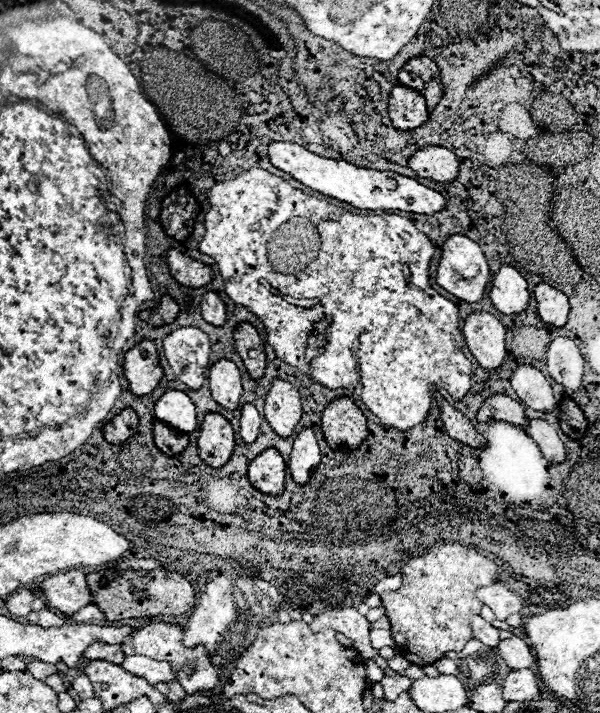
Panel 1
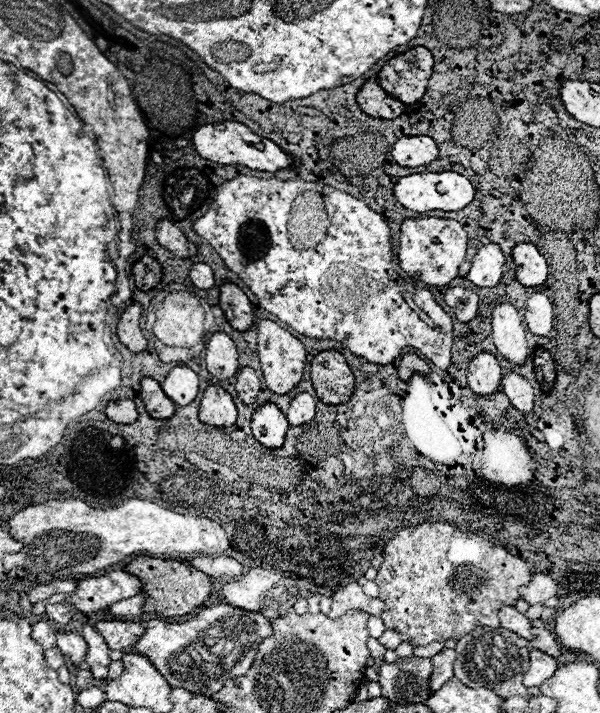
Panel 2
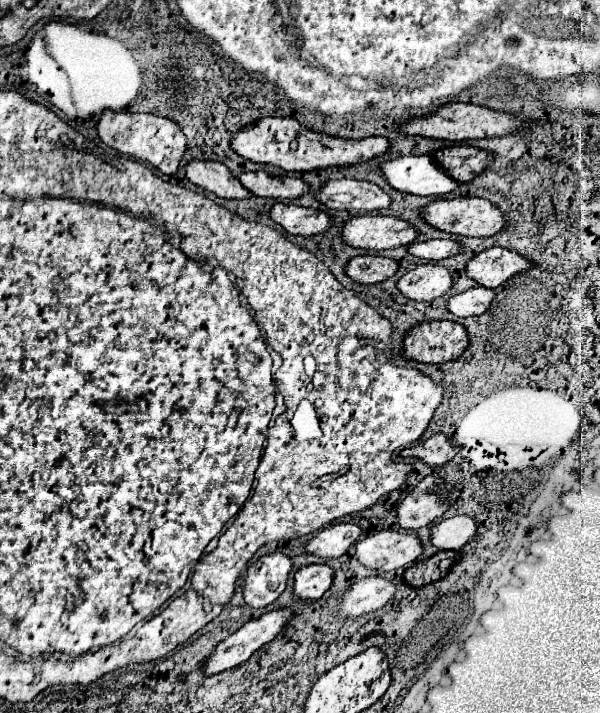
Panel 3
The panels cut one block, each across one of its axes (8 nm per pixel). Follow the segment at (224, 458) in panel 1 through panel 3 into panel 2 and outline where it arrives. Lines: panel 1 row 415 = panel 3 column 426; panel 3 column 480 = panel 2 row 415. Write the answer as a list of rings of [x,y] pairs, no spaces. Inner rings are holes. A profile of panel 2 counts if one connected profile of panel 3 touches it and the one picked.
[[[208,386],[200,400],[198,418],[208,426],[232,426],[236,422],[236,406],[222,386]]]

